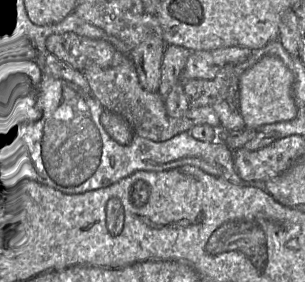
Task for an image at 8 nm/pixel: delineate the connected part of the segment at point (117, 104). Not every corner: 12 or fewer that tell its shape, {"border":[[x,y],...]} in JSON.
{"border":[[126,55],[82,73],[104,110],[134,135],[163,142],[197,125],[220,129],[212,106],[170,117]]}

